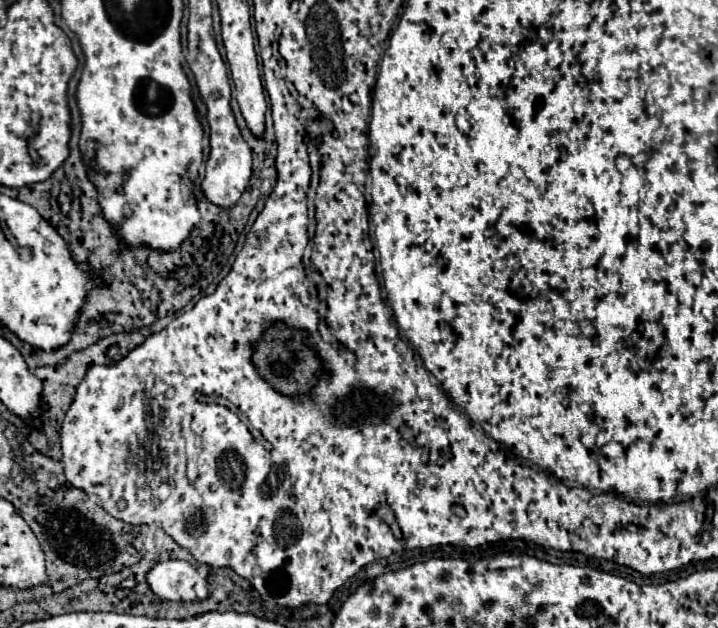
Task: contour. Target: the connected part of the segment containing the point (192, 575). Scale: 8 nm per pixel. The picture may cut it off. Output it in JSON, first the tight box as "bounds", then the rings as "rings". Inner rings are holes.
{"bounds":[146,560,210,600],"rings":[[[184,560],[158,562],[146,574],[150,590],[162,600],[202,600],[210,594],[210,586],[200,572]]]}

